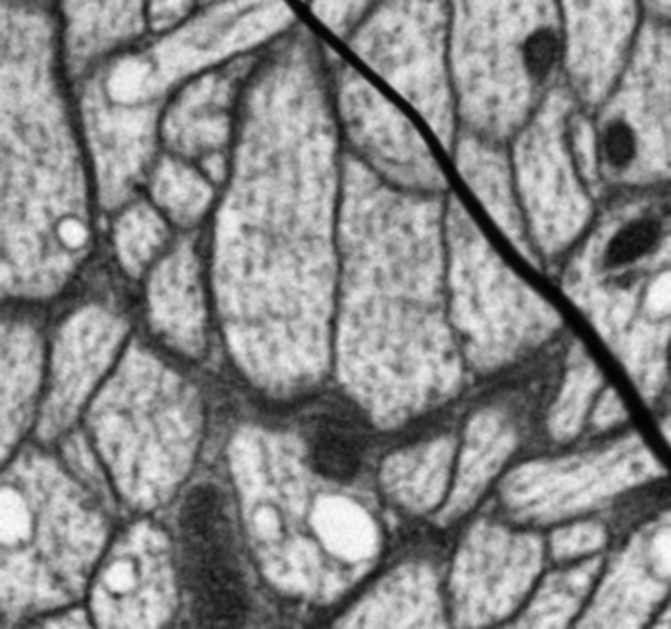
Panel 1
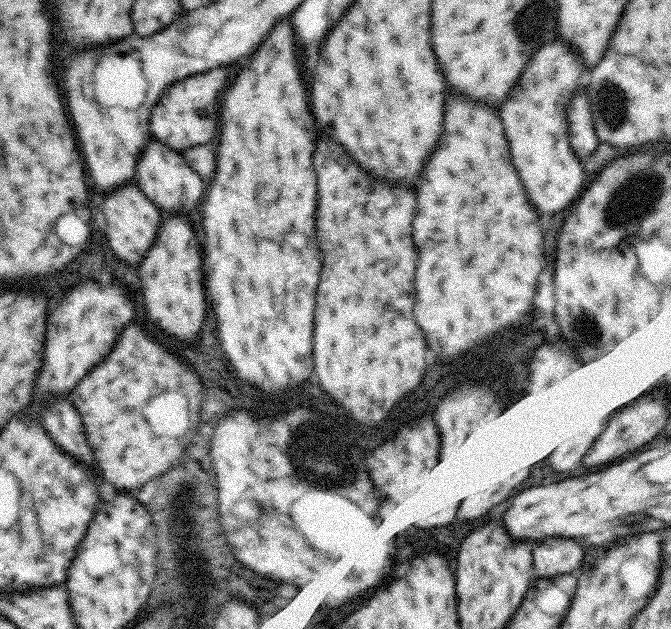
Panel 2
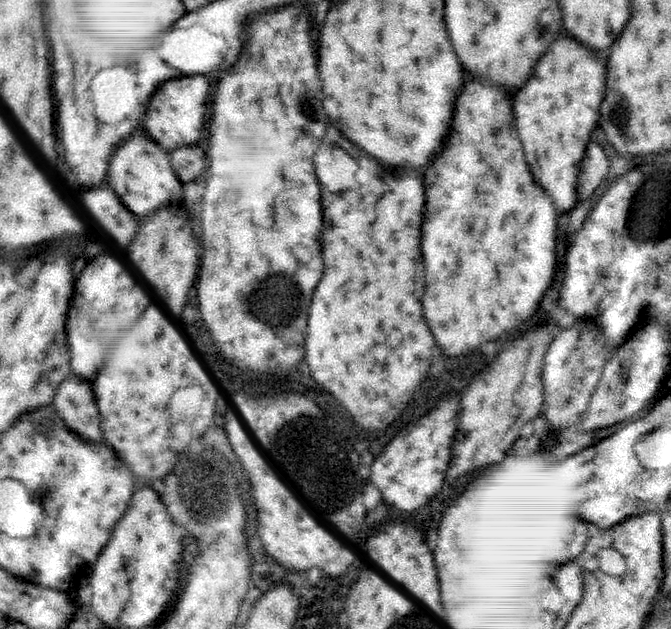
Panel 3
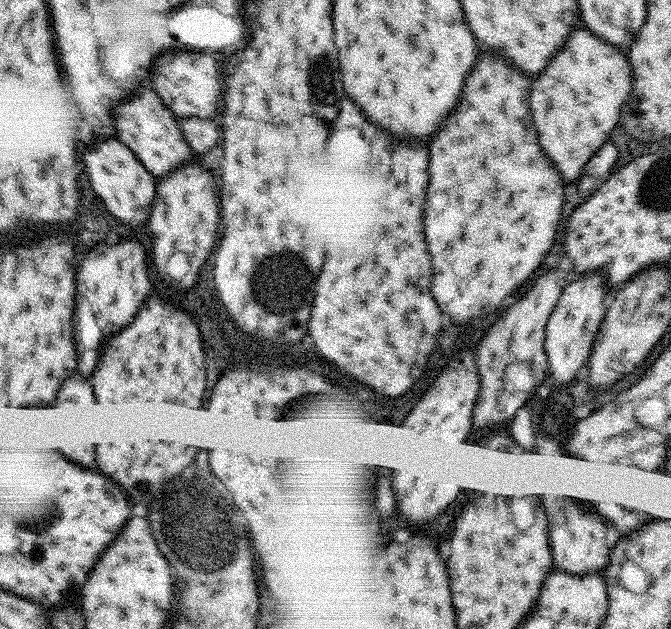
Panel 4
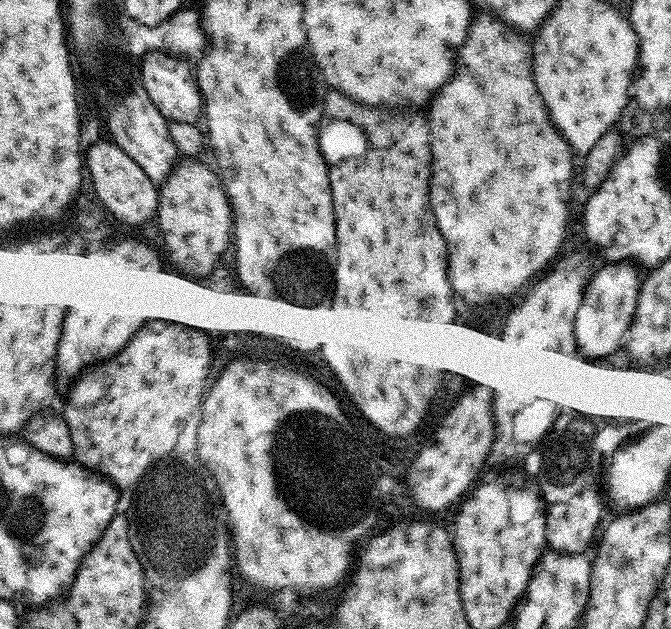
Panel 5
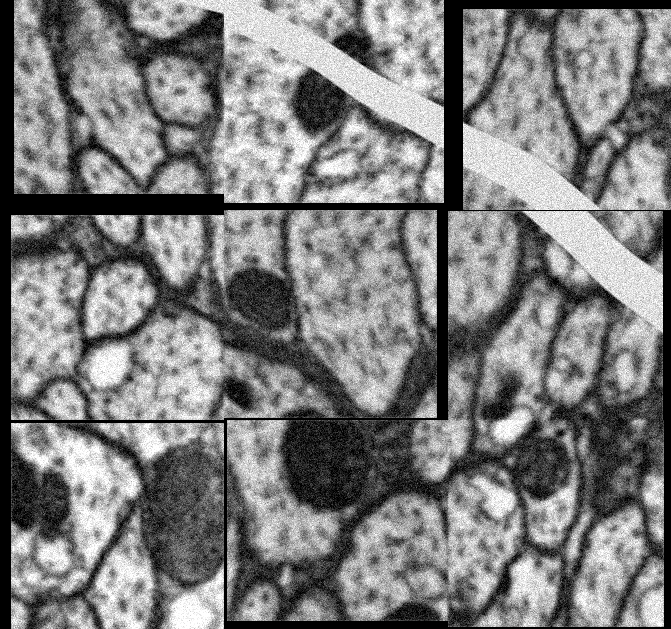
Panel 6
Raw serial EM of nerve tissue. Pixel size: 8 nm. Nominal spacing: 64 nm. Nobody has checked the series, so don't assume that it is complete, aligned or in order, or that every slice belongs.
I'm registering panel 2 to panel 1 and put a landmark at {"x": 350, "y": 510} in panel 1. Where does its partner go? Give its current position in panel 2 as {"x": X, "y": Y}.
{"x": 345, "y": 511}

